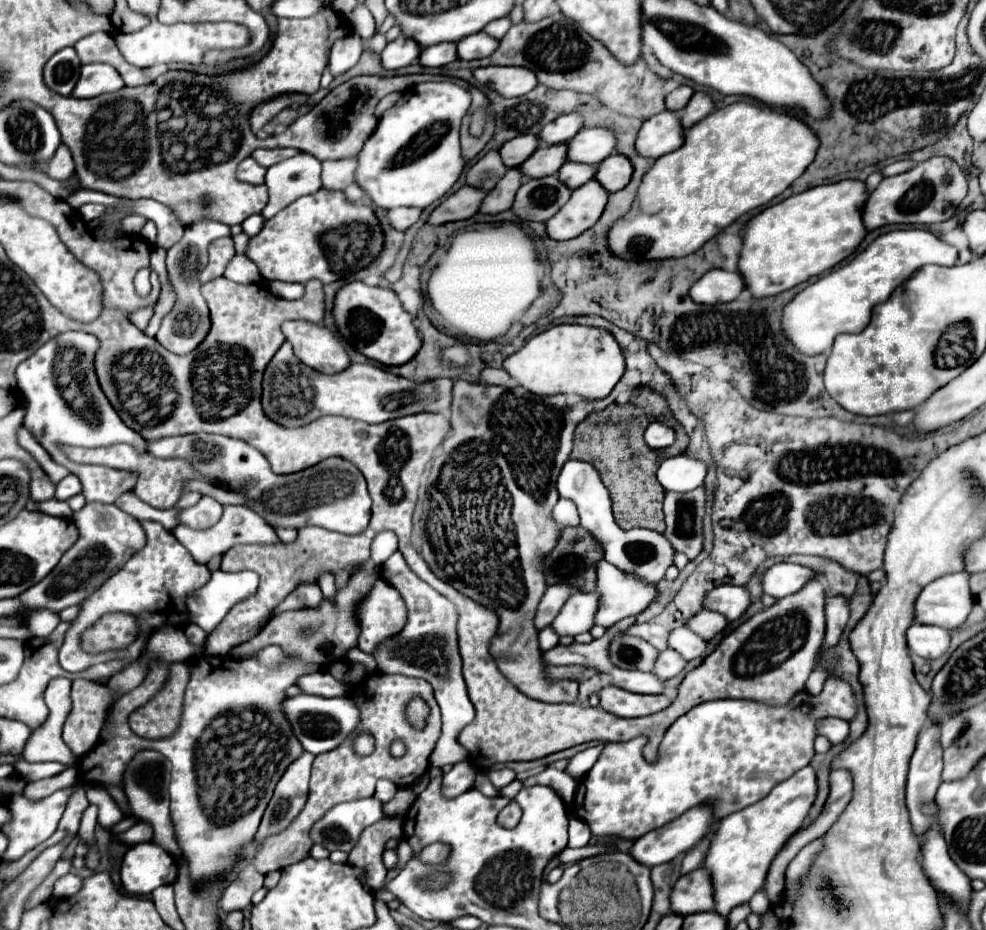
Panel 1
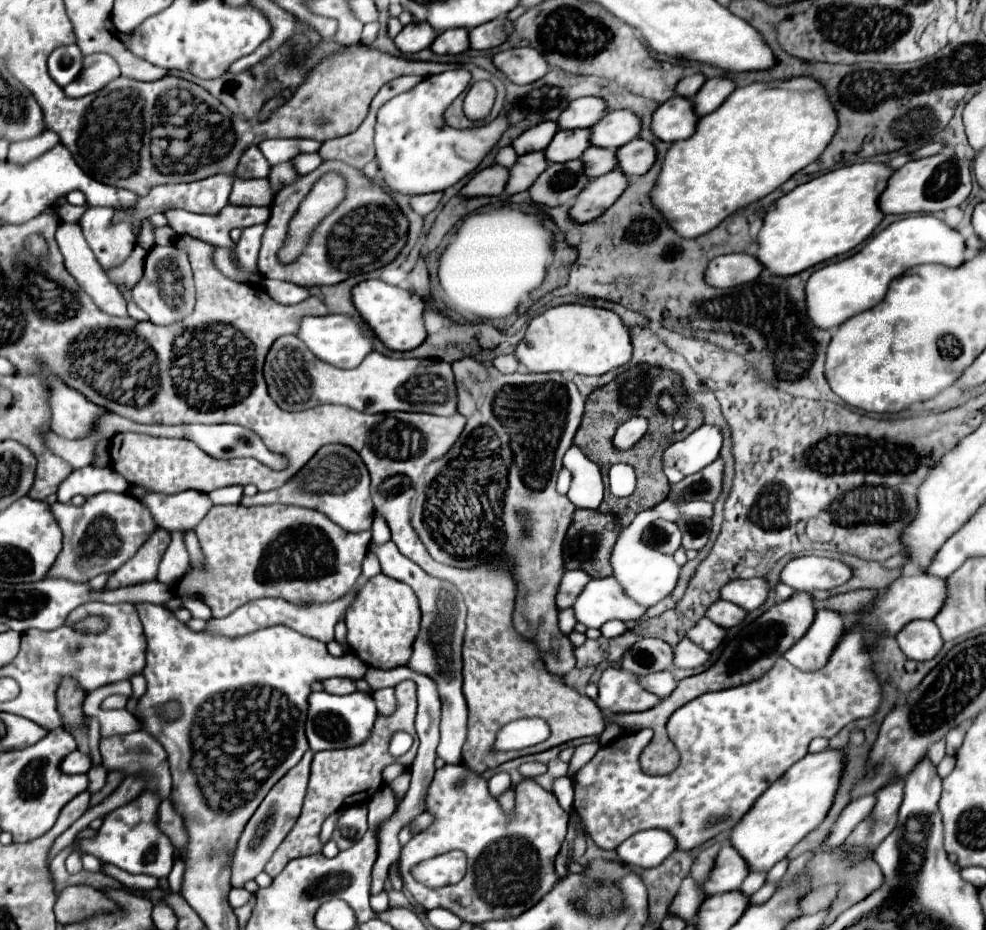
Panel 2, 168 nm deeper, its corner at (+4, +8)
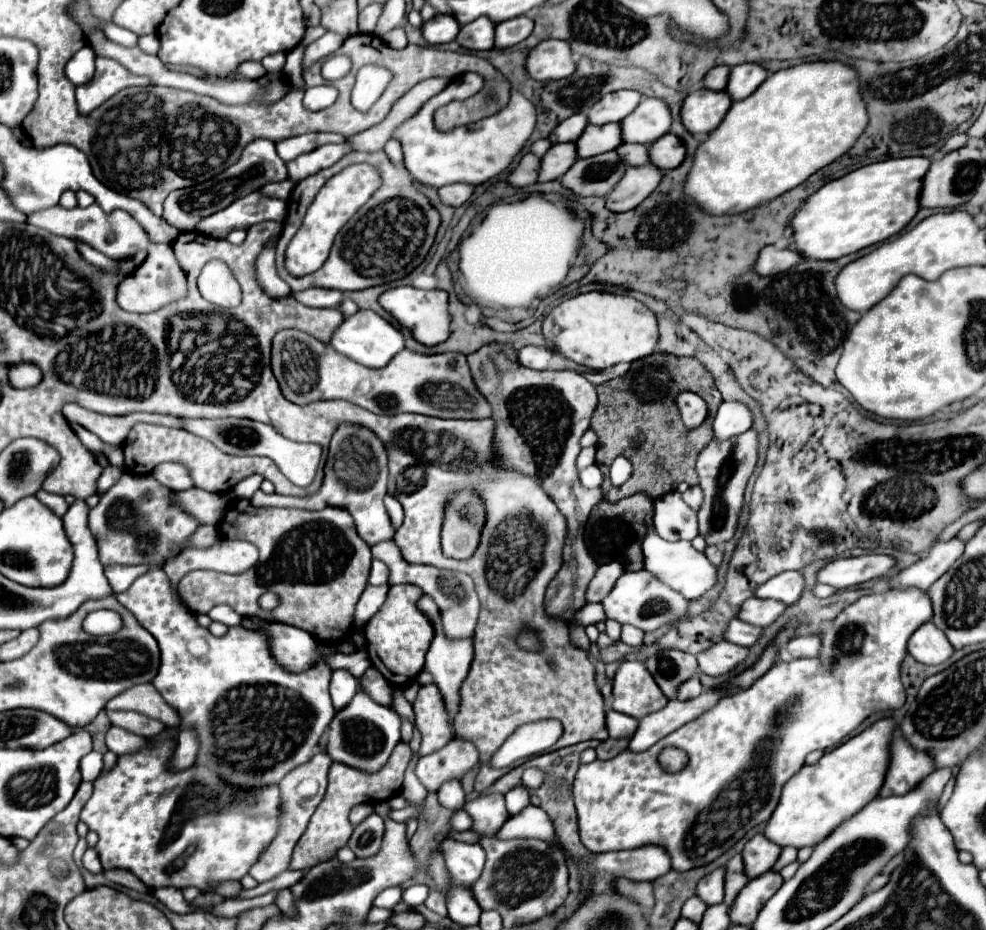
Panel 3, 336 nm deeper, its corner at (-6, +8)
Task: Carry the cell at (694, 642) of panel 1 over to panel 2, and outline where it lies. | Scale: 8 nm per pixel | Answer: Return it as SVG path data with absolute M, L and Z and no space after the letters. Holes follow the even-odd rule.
M704 617L702 621L698 621L698 625L694 625L694 629L690 629L690 633L686 633L686 637L692 639L694 643L702 645L702 649L714 651L724 641L726 629L720 627L720 625L716 625L708 617Z

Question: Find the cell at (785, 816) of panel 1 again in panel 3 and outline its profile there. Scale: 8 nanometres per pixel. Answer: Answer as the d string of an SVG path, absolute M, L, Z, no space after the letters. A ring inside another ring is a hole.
M882 719L848 739L840 747L826 751L814 765L804 765L782 789L782 797L772 817L766 821L764 835L776 845L784 847L814 847L842 821L856 815L868 805L882 787L888 767L888 743L892 737L894 721Z

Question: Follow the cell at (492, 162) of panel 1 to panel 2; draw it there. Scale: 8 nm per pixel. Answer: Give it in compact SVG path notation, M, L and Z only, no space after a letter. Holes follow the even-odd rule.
M504 147L504 149L500 149L500 153L496 155L496 163L508 165L508 167L512 167L512 165L516 163L516 159L518 159L518 155L514 153L512 147Z

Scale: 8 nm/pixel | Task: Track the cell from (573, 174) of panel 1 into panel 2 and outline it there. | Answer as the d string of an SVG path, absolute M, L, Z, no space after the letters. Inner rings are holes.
M590 145L586 149L586 153L582 155L582 161L586 161L586 173L590 173L590 177L606 175L618 167L616 149L604 149L596 145Z

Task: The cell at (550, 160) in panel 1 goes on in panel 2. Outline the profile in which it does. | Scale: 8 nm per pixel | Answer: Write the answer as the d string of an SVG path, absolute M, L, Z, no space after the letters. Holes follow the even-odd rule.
M560 129L552 143L544 149L546 159L552 163L572 161L582 157L582 153L590 147L590 129Z

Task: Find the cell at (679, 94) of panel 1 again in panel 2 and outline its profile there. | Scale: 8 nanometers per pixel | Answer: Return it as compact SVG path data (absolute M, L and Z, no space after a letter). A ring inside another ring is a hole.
M688 75L684 79L680 79L680 83L676 85L676 93L682 97L694 97L698 93L698 89L706 83L704 75Z

